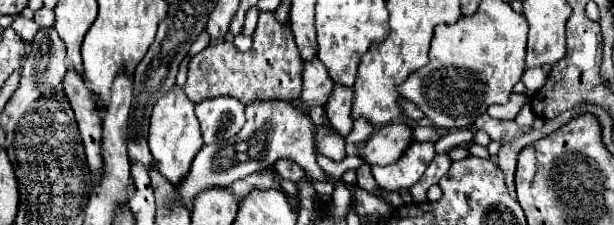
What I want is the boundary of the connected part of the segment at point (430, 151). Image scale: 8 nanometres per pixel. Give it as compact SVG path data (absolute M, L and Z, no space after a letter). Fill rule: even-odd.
M413 142L395 164L371 166L371 172L381 188L407 190L421 180L433 156L435 156L433 142Z

